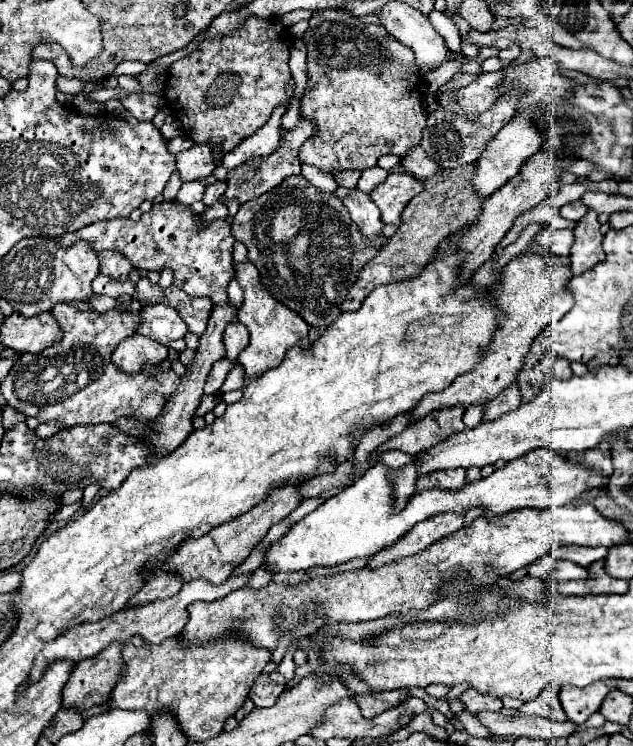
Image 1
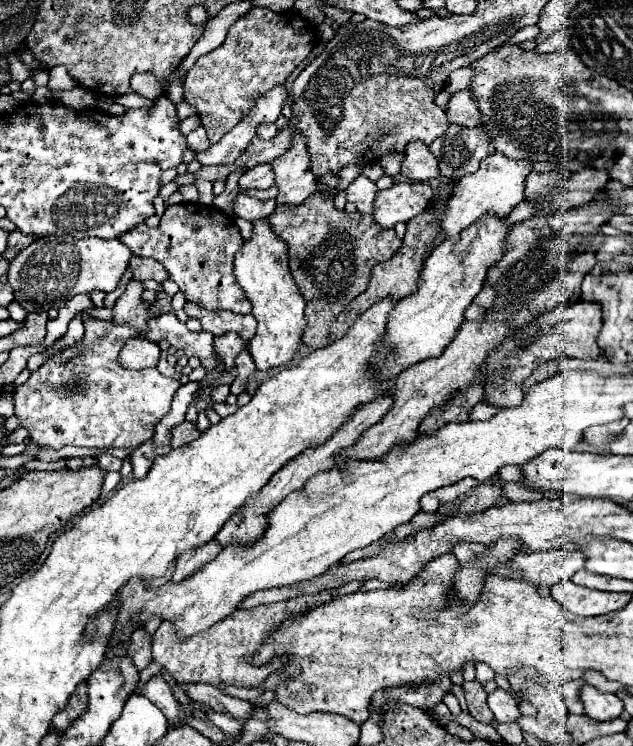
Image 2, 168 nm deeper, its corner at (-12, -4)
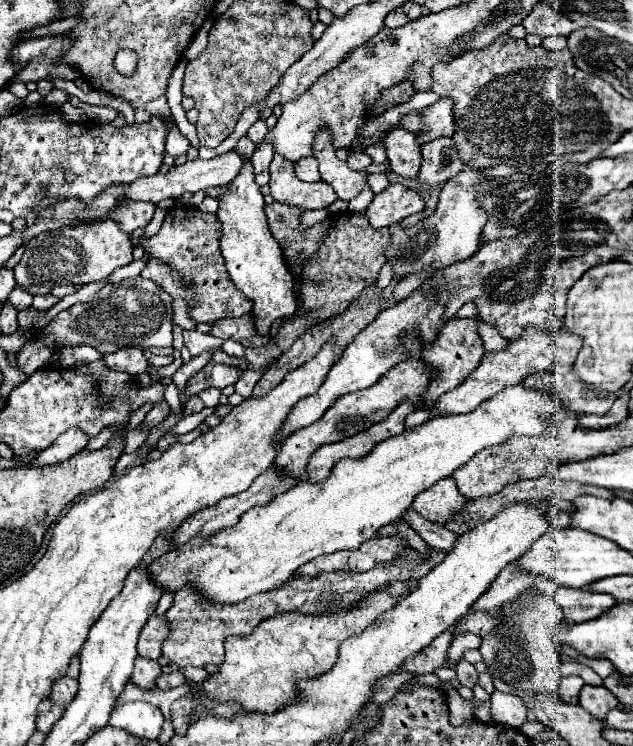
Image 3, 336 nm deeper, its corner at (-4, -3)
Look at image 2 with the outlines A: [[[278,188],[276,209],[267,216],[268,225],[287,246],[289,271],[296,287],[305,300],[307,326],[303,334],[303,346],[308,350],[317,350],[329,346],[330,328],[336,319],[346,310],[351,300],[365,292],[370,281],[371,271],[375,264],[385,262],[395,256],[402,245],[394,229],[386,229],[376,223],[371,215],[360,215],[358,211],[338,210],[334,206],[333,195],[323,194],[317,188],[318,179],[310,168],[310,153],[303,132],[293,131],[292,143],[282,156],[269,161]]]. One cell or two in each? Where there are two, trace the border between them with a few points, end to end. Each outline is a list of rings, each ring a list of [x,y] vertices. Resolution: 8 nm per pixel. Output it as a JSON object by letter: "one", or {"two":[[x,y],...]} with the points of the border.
{"A":{"two":[[319,192],[309,195],[297,205],[277,204]]}}

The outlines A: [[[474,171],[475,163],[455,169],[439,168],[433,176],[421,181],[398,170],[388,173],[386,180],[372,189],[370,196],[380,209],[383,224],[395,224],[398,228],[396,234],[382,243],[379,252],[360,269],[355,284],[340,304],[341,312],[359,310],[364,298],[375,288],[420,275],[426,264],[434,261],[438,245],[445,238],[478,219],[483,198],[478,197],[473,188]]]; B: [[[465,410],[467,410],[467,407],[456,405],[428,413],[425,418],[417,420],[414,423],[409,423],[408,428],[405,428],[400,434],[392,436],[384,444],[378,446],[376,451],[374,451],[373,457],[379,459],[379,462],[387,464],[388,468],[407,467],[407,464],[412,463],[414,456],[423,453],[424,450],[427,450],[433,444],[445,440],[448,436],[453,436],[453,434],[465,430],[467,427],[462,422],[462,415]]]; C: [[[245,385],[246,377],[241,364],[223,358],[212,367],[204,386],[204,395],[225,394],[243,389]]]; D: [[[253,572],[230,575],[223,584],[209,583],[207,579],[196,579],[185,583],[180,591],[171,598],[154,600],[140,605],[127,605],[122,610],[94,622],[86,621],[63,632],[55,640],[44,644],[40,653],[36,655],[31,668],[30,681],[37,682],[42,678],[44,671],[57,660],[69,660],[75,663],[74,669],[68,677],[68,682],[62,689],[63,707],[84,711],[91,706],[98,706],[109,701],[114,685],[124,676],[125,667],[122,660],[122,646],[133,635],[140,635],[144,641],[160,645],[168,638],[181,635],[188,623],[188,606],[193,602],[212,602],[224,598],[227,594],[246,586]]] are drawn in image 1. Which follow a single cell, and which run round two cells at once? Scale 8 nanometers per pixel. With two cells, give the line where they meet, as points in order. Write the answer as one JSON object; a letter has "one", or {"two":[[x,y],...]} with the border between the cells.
{"A":{"two":[[423,181],[422,189],[403,208],[400,214],[399,226]]},"B":{"two":[[413,456],[399,449],[388,449],[383,451],[379,458]]},"C":{"two":[[235,362],[223,379],[219,389],[220,393]]},"D":{"two":[[122,642],[115,640],[92,658],[83,659],[75,663]]}}

